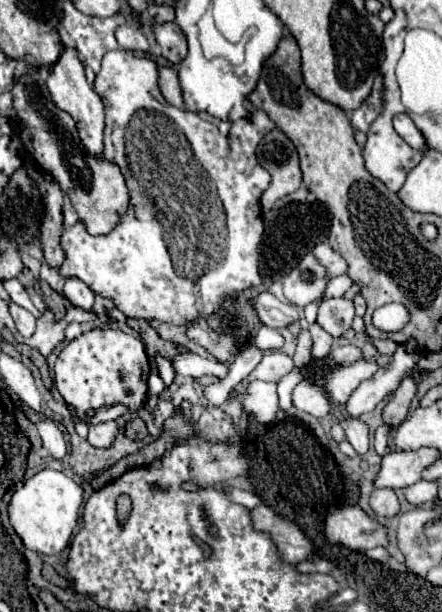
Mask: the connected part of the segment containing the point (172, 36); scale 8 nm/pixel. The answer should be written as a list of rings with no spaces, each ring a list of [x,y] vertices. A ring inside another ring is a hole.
[[[138,18],[138,20],[146,22],[152,28],[152,32],[156,36],[156,42],[162,46],[162,56],[164,58],[168,58],[174,64],[180,64],[180,60],[184,60],[184,56],[188,54],[188,44],[186,44],[186,36],[184,36],[184,32],[180,30],[178,24],[168,22],[168,24],[158,26],[148,18]]]

